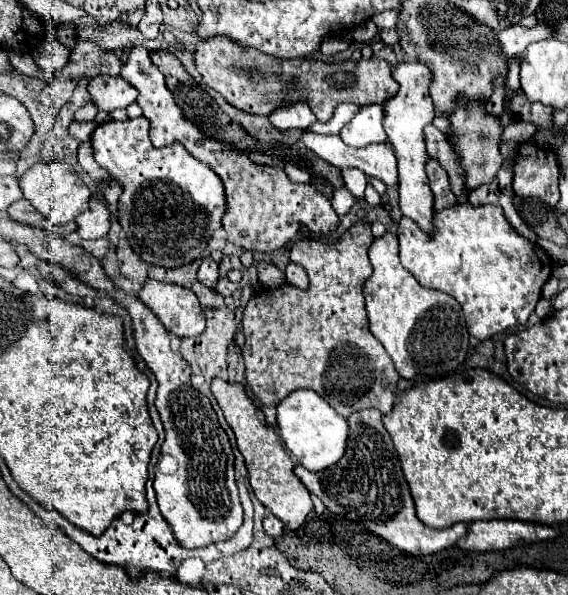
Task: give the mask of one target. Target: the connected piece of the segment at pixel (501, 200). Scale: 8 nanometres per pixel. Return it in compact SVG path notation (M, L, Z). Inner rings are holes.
M505 159L501 169L497 171L495 179L485 185L485 187L477 187L477 191L473 191L473 195L469 195L469 201L471 203L477 203L477 205L483 205L483 203L497 203L503 207L505 211L505 217L507 221L513 225L513 229L527 237L529 241L537 241L537 235L521 221L515 205L513 205L513 189L511 189L511 181L513 181L513 159Z

